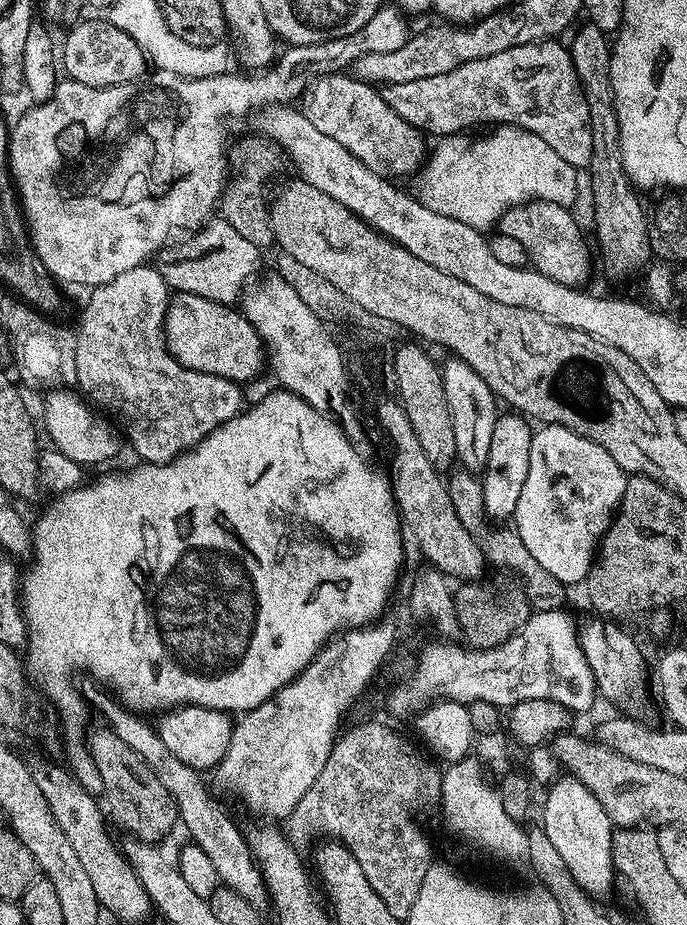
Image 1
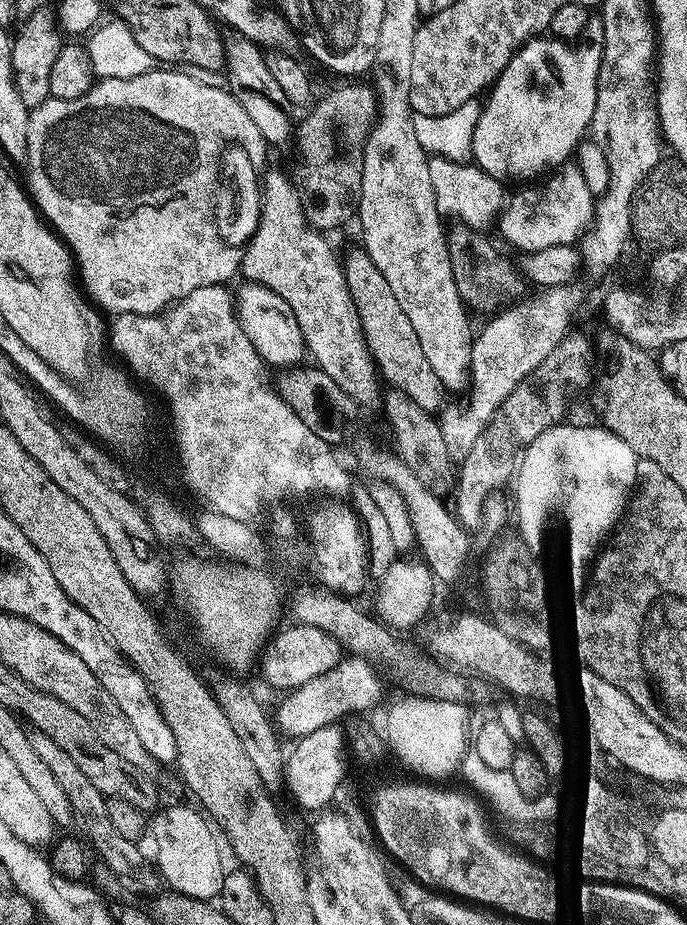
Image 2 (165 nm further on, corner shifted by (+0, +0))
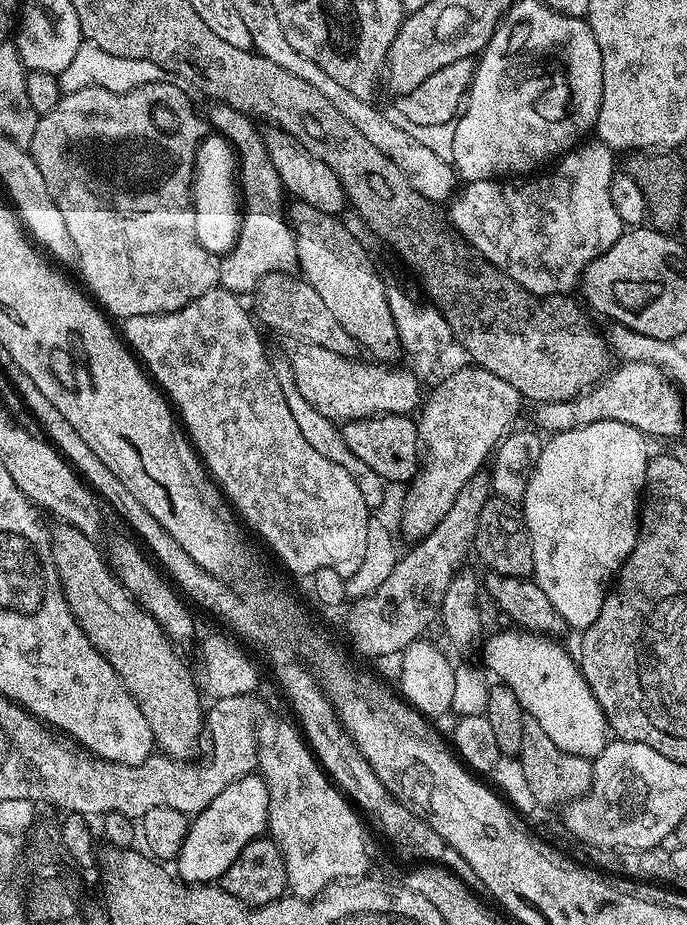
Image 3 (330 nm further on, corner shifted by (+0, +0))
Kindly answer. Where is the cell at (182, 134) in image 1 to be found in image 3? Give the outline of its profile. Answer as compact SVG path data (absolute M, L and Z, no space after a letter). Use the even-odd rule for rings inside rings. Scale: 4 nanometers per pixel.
M163 82L147 84L129 92L111 92L105 88L83 88L77 92L67 93L49 112L41 115L38 126L34 130L30 155L32 161L38 166L38 170L42 170L46 190L50 190L58 210L62 210L62 218L66 218L66 230L70 230L70 238L74 241L76 260L78 265L80 264L80 272L84 275L85 282L88 283L87 291L99 301L105 313L113 317L120 316L119 318L161 316L164 312L177 312L219 285L220 260L199 241L195 230L195 216L198 212L195 207L192 208L193 181L198 165L198 153L205 136L205 117L196 113L195 106L188 101L187 94L178 85L163 84Z

